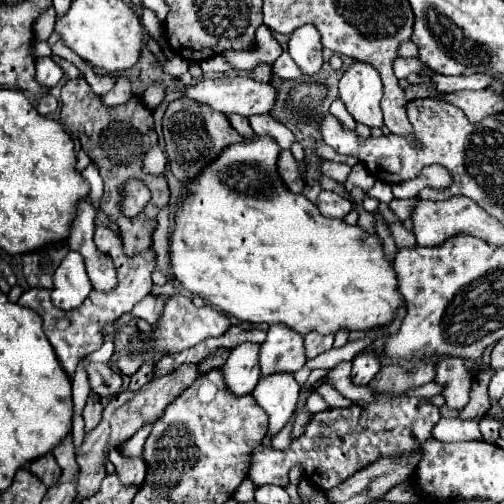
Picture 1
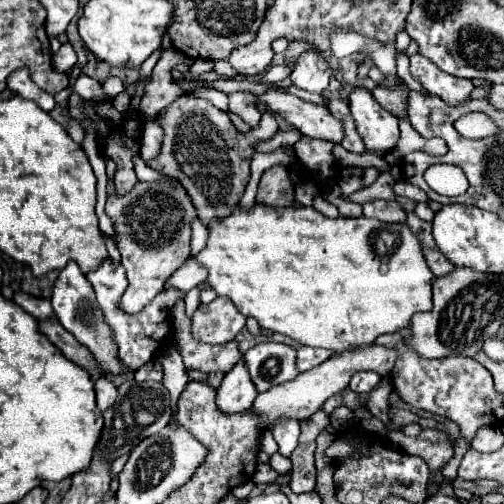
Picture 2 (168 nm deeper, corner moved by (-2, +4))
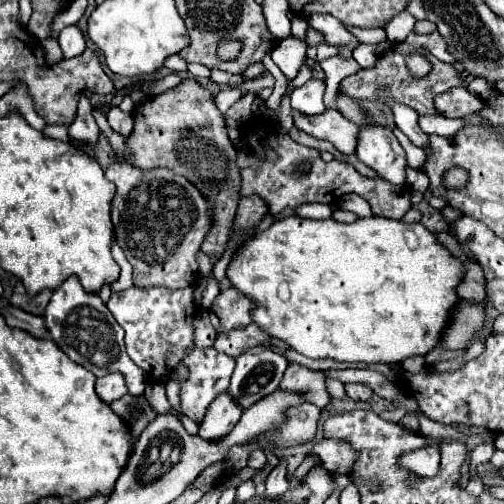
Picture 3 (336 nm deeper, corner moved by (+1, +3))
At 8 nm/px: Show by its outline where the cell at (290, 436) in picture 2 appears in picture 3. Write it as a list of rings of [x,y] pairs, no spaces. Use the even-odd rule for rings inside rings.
[[[279,457],[279,465],[271,469],[271,473],[267,475],[265,481],[265,495],[271,499],[277,499],[281,493],[285,493],[289,489],[289,481],[287,481],[287,461],[285,457]]]

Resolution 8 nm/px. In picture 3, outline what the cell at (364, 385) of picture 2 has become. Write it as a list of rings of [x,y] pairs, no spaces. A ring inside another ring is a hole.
[[[347,383],[345,391],[353,401],[369,401],[373,397],[373,389],[363,383]]]

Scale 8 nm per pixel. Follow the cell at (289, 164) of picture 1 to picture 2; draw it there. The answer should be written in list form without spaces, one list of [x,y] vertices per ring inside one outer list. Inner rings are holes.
[[[274,166],[262,174],[256,202],[270,208],[280,208],[280,206],[290,206],[292,198],[294,198],[294,190],[290,184],[288,170],[284,166]]]

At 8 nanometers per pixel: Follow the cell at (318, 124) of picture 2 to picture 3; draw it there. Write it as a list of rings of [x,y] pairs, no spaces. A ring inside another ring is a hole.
[[[293,109],[293,121],[297,129],[305,131],[307,135],[315,139],[325,139],[333,143],[335,149],[339,149],[341,153],[345,155],[355,153],[355,141],[357,141],[359,127],[351,123],[349,119],[345,119],[339,111],[327,109],[325,113],[319,113],[319,115],[305,115]]]

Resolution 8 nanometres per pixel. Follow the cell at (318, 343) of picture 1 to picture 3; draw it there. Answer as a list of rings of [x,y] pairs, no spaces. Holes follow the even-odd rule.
[[[291,363],[279,385],[281,389],[291,389],[295,393],[307,393],[307,401],[319,405],[321,409],[329,403],[329,391],[325,387],[325,373],[321,369],[307,369],[299,363]]]

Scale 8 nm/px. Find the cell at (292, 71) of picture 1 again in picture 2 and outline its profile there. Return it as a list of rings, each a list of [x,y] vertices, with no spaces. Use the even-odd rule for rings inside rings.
[[[270,66],[260,82],[274,84],[274,82],[280,82],[280,80],[284,80],[284,78],[288,78],[288,76],[290,76],[290,68],[288,68],[288,66]]]

